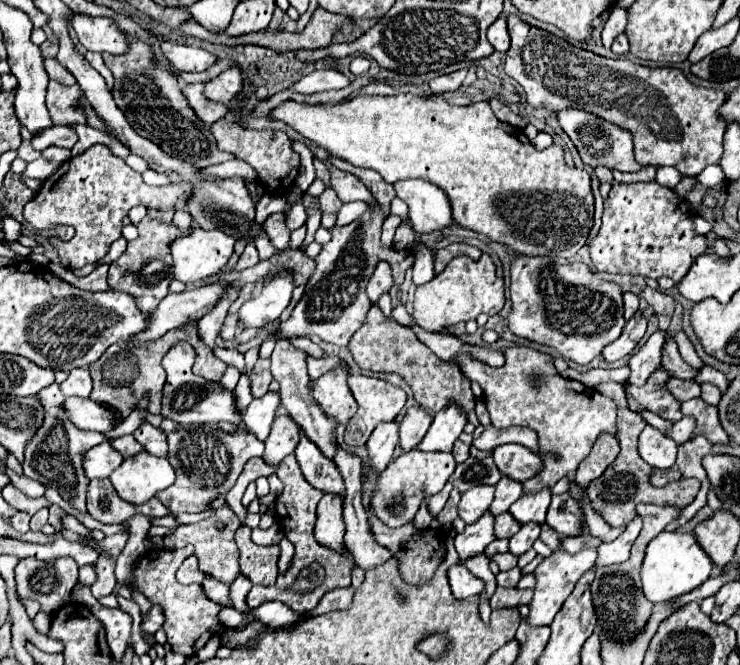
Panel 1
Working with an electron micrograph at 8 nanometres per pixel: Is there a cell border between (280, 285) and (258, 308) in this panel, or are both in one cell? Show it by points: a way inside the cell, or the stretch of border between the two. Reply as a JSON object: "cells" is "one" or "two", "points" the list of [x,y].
{"cells":"one","points":[[268,297]]}

